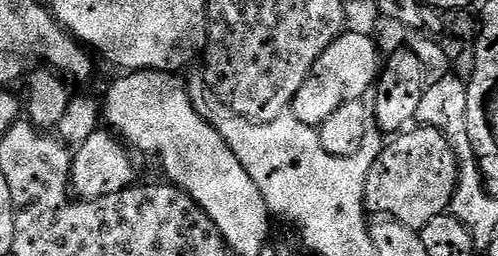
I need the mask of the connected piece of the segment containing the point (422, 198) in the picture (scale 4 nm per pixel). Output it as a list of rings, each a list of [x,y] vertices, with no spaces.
[[[429,127],[414,128],[397,134],[391,140],[394,142],[391,145],[389,142],[383,148],[376,163],[372,163],[372,171],[368,171],[364,187],[364,199],[371,214],[391,217],[394,221],[404,223],[404,227],[421,231],[428,223],[432,223],[432,219],[451,208],[451,201],[458,185],[459,160],[448,137],[441,130]]]

